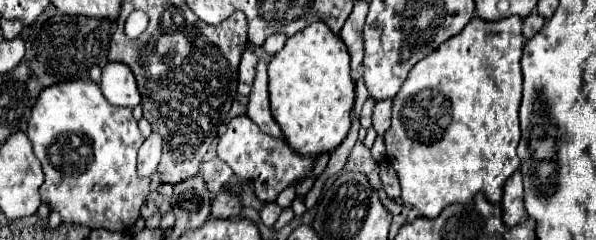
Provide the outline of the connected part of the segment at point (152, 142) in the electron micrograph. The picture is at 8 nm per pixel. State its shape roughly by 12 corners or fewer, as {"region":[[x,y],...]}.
{"region":[[151,134],[139,148],[139,176],[157,172],[163,136]]}

